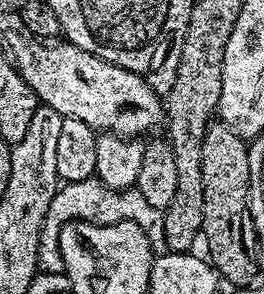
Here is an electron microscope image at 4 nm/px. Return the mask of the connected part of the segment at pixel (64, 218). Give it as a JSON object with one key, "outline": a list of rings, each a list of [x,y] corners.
{"outline":[[[95,177],[84,179],[82,182],[66,182],[57,189],[55,197],[51,199],[50,206],[47,208],[46,218],[40,231],[36,259],[37,271],[64,273],[62,256],[58,253],[58,235],[63,224],[79,222],[85,225],[110,225],[124,220],[133,221],[139,225],[146,234],[155,255],[169,252],[164,234],[164,210],[151,206],[140,191],[131,188],[116,192]]]}

